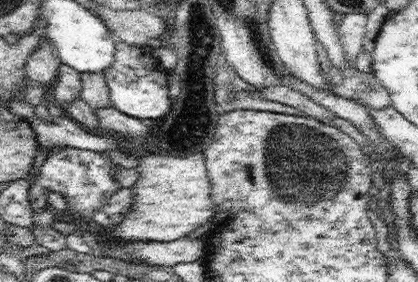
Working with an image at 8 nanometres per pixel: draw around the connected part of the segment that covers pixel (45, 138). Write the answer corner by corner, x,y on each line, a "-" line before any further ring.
37,114
29,120
32,129
37,135
38,146
44,149
52,147
72,146
78,149
101,151
114,151
120,145
112,136
100,136
88,133
82,128
80,122
76,122
71,117
63,114
59,117
52,117
52,122
42,120

